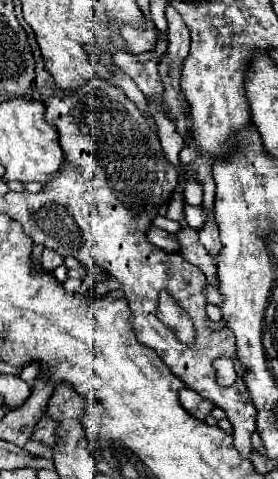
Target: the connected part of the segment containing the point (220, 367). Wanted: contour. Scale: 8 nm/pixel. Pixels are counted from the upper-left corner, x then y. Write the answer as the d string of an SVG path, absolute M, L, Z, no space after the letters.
M217 359L213 362L216 378L220 385L230 387L236 381L237 373L230 359Z

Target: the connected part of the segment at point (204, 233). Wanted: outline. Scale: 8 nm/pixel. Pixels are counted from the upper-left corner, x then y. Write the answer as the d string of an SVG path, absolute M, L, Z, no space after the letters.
M206 224L202 230L200 230L200 242L202 246L208 250L208 254L216 260L220 256L220 248L222 244L220 238L218 238L218 228L214 224Z

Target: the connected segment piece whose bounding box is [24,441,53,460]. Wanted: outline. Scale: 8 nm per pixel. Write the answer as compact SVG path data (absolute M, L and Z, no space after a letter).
M30 441L24 446L25 450L28 450L31 454L34 455L43 455L43 457L53 460L53 450L36 441Z

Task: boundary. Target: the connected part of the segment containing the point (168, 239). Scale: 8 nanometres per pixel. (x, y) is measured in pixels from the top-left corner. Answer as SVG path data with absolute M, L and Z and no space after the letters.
M150 226L146 230L146 238L150 244L166 250L166 252L176 252L178 250L178 240L174 238L174 234L162 230L162 228L156 228L156 226Z

